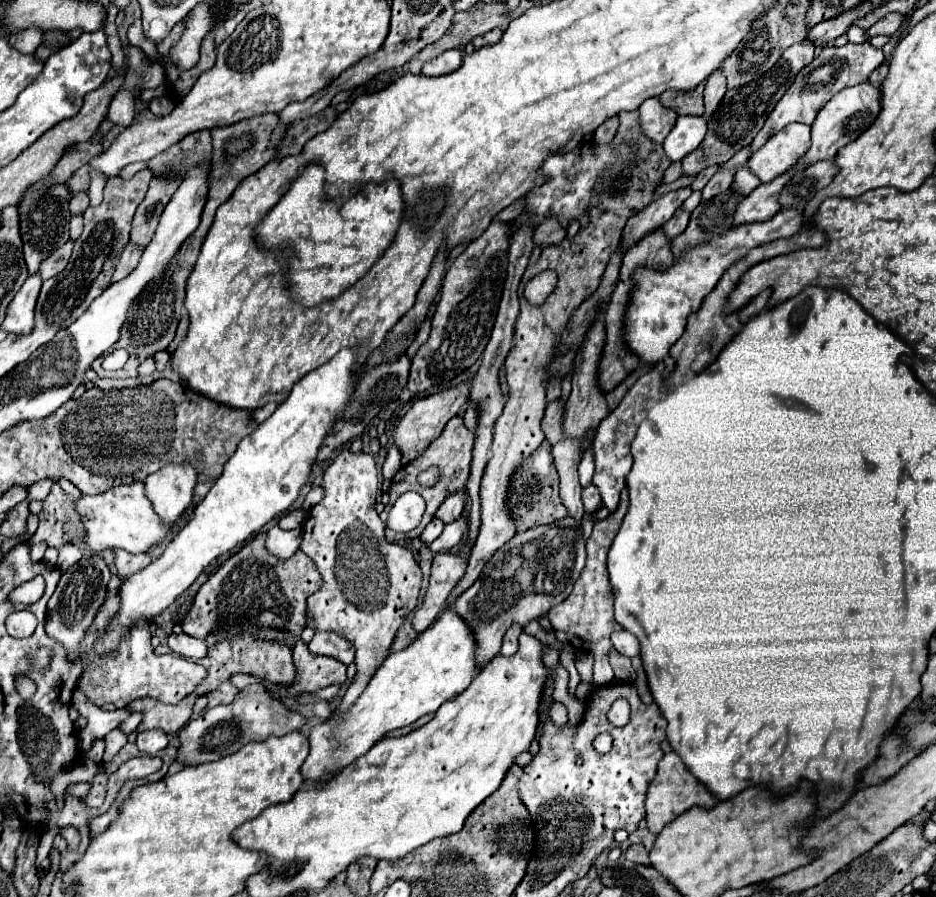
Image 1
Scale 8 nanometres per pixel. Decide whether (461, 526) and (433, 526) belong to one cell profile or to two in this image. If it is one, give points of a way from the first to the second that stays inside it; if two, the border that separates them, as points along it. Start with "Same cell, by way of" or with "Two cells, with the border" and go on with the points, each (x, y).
Two cells, with the border (428, 546), (430, 543), (432, 543), (432, 541), (434, 541), (434, 539), (437, 539), (442, 534), (445, 524)

